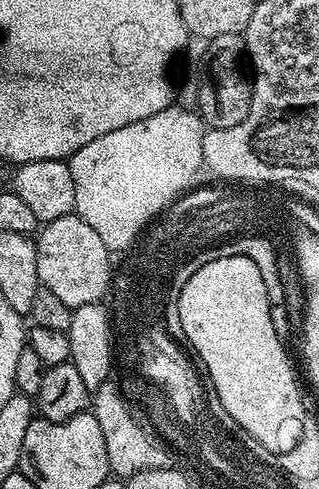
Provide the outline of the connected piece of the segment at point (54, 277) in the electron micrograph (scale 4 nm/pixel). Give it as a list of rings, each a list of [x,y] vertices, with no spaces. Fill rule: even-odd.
[[[76,214],[55,218],[36,233],[37,265],[41,286],[65,302],[71,309],[104,301],[111,288],[110,255],[103,238],[90,231],[87,222]]]

